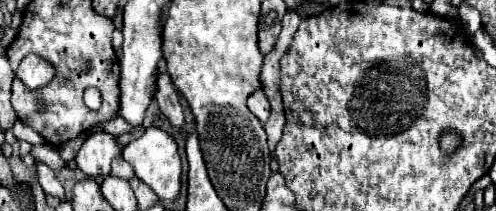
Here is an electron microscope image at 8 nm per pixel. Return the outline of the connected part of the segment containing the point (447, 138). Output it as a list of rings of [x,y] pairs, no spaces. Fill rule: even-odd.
[[[444,134],[440,140],[440,148],[444,150],[444,154],[452,154],[452,150],[456,150],[458,144],[460,144],[460,138],[456,134]]]

